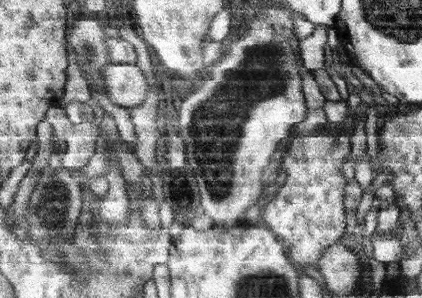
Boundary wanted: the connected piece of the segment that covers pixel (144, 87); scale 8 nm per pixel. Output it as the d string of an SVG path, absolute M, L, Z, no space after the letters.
M111 62L104 68L106 95L116 105L130 108L142 105L148 99L148 79L145 71L136 64L118 64Z

